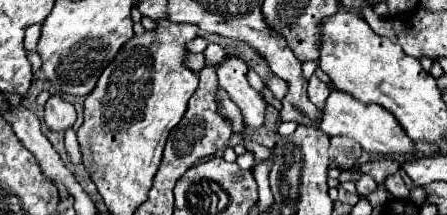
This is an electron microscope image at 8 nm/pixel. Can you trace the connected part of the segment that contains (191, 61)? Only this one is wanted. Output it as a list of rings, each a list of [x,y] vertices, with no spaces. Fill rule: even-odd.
[[[189,53],[187,57],[185,57],[185,67],[187,69],[191,69],[193,73],[199,73],[201,69],[203,69],[203,63],[205,63],[205,59],[203,59],[203,53]]]

